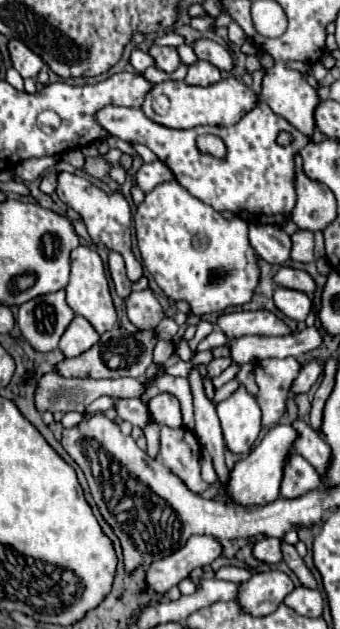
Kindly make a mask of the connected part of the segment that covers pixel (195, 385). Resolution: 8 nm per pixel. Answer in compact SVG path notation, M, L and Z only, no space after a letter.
M192 369L188 379L190 379L192 393L194 393L194 415L196 415L194 435L208 449L208 453L212 457L212 465L220 479L220 485L224 487L230 481L230 469L226 467L226 461L224 461L226 447L224 447L224 439L222 439L222 431L220 431L220 421L216 417L216 409L214 409L214 403L204 395L200 373L196 369Z

